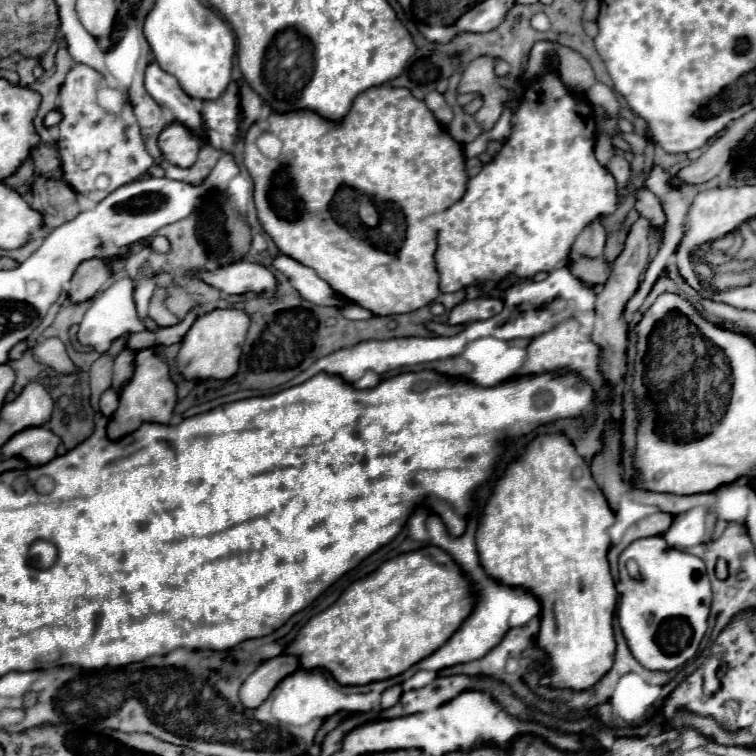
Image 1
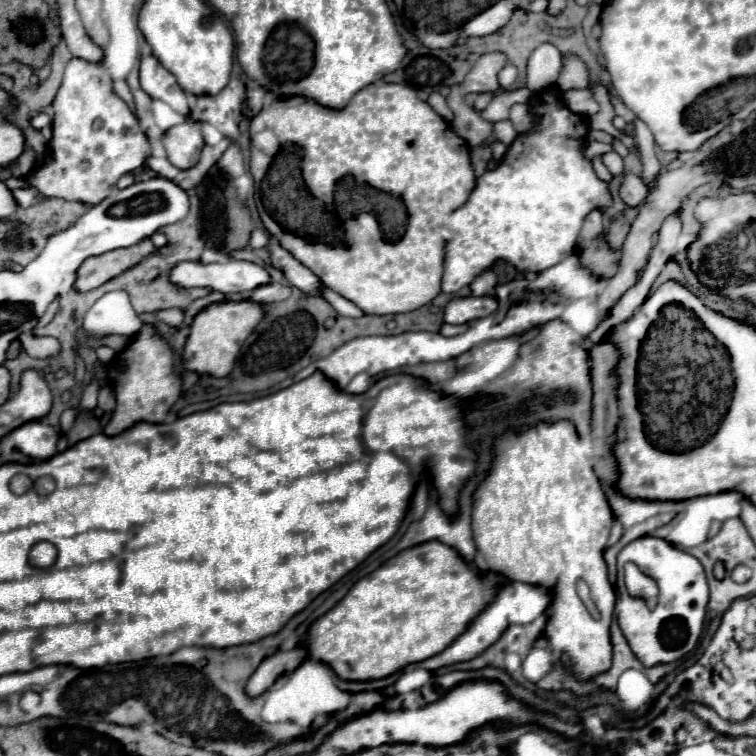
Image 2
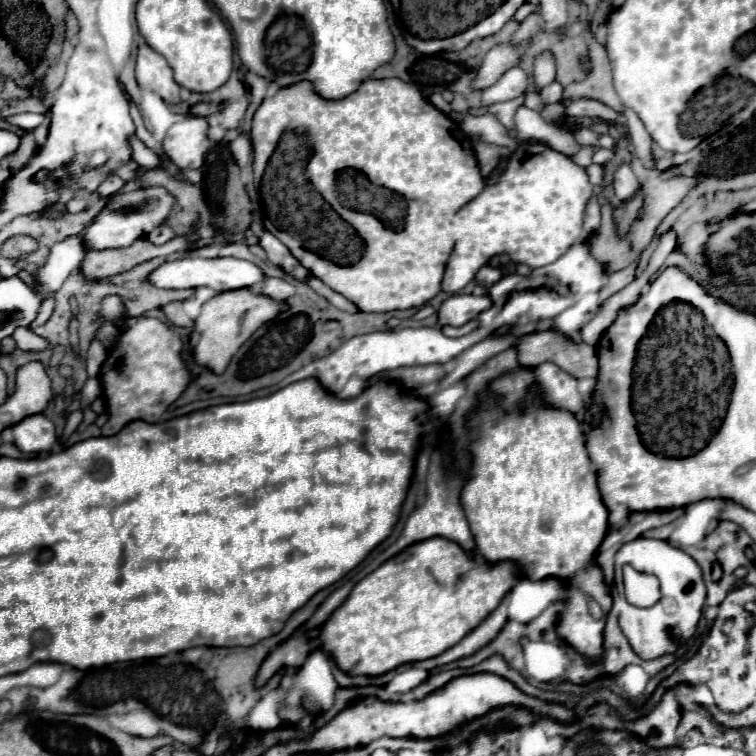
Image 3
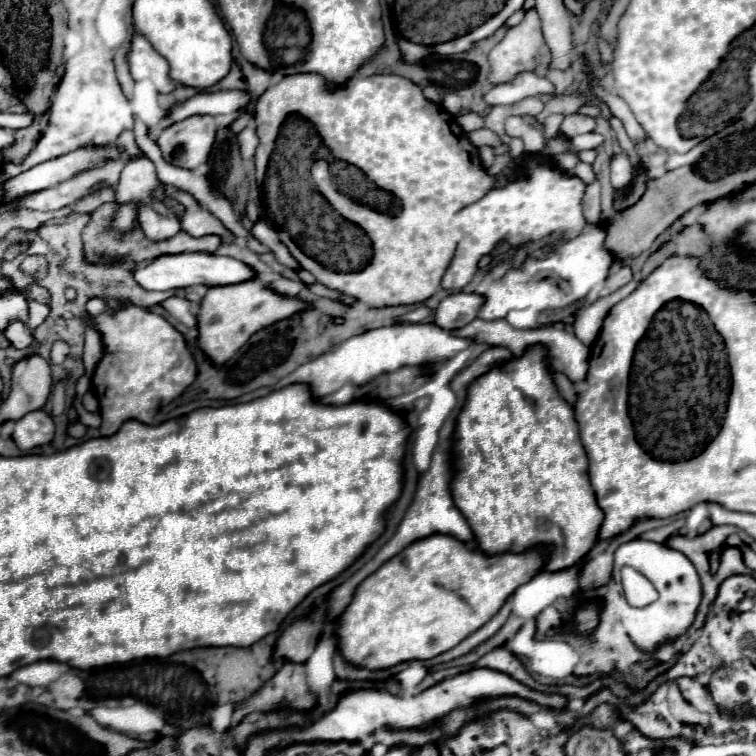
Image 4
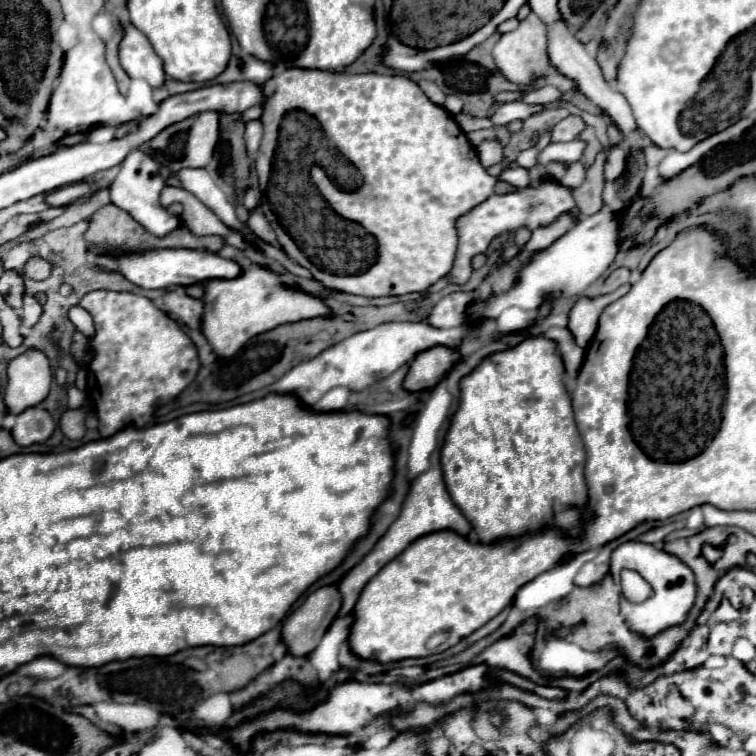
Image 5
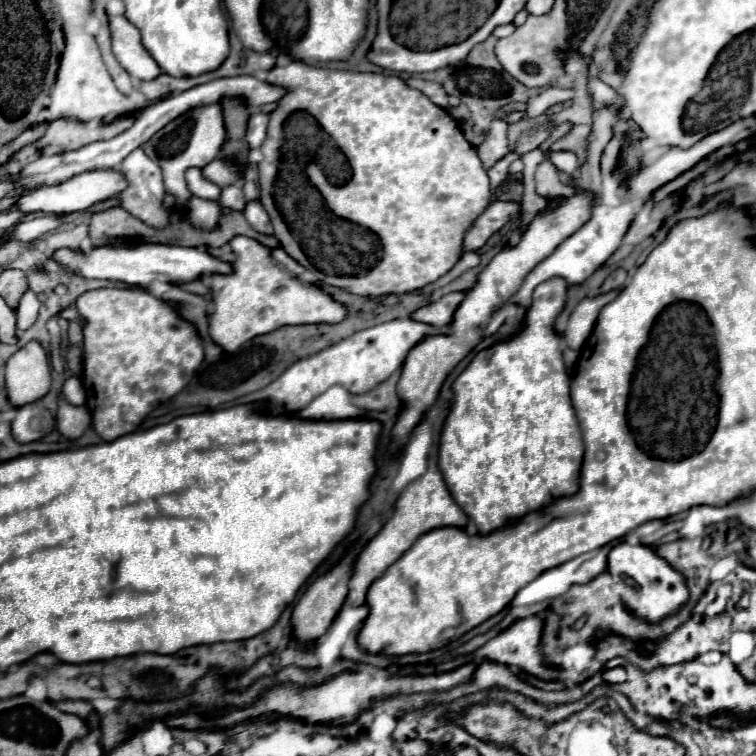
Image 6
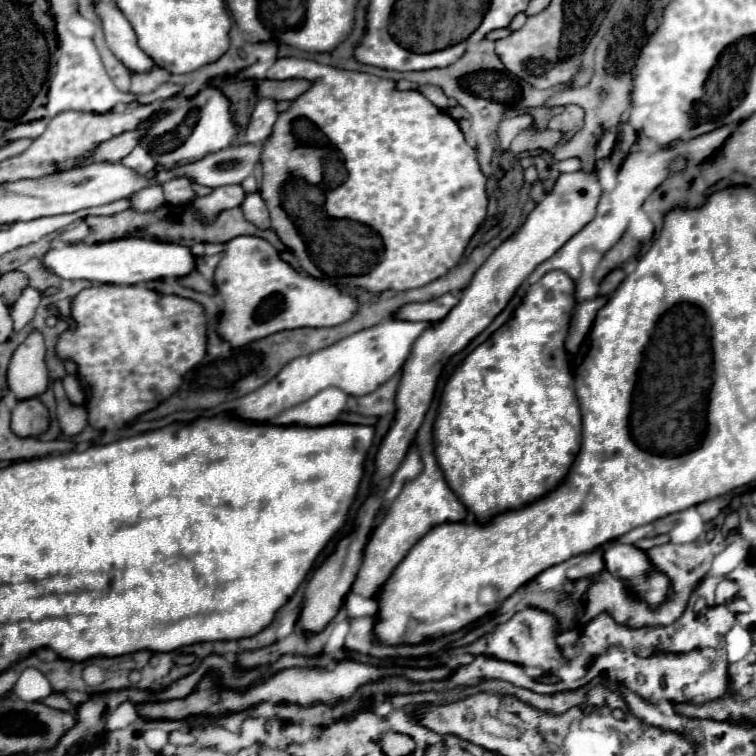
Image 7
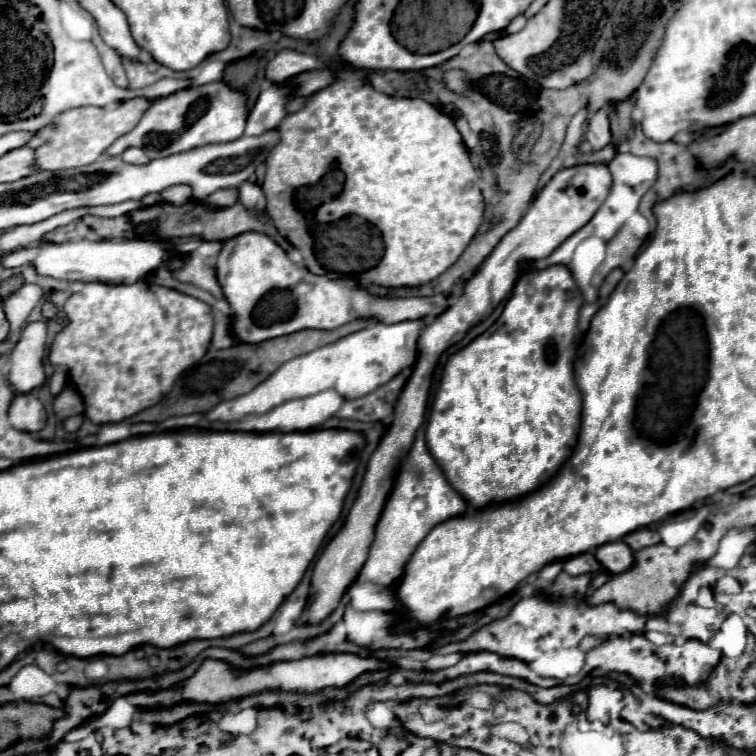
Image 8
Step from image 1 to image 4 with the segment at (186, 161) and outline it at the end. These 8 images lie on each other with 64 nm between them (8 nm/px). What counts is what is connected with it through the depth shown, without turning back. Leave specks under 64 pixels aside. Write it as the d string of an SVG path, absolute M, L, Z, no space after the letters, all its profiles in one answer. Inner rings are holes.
M192 116L168 126L158 138L164 158L180 168L198 168L214 144L214 118Z

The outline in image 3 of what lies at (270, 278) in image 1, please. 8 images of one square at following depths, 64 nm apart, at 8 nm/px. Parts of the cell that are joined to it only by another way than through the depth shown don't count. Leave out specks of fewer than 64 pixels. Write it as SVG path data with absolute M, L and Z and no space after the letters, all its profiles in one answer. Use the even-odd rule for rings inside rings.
M182 256L176 260L164 262L160 268L156 268L150 276L148 282L158 286L158 288L198 288L198 286L208 286L214 288L214 292L228 292L228 290L240 290L240 288L252 288L264 278L264 272L248 262L248 260L238 260L238 258L214 258L214 260L204 260L198 256Z

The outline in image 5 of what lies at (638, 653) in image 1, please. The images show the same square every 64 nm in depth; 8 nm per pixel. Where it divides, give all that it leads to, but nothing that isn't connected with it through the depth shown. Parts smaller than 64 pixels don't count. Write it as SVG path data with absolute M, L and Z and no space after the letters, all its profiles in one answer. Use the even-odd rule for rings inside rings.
M624 542L612 552L612 564L610 564L610 574L612 578L620 578L620 570L630 568L636 570L650 586L654 588L654 596L648 598L642 604L632 604L628 600L620 600L620 614L626 622L626 626L638 634L644 640L654 638L656 634L678 626L686 622L688 612L692 610L696 602L696 582L694 582L694 572L684 564L678 556L668 554L666 550L654 546L654 544L644 544L644 542Z

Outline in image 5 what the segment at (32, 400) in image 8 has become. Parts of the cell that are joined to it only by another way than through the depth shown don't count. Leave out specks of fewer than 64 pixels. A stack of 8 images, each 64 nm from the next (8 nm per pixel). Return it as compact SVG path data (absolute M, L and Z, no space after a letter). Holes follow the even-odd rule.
M34 406L16 416L16 426L12 428L12 438L16 440L18 446L26 448L32 444L46 442L52 436L54 428L56 428L56 424L54 424L52 416L44 408Z

